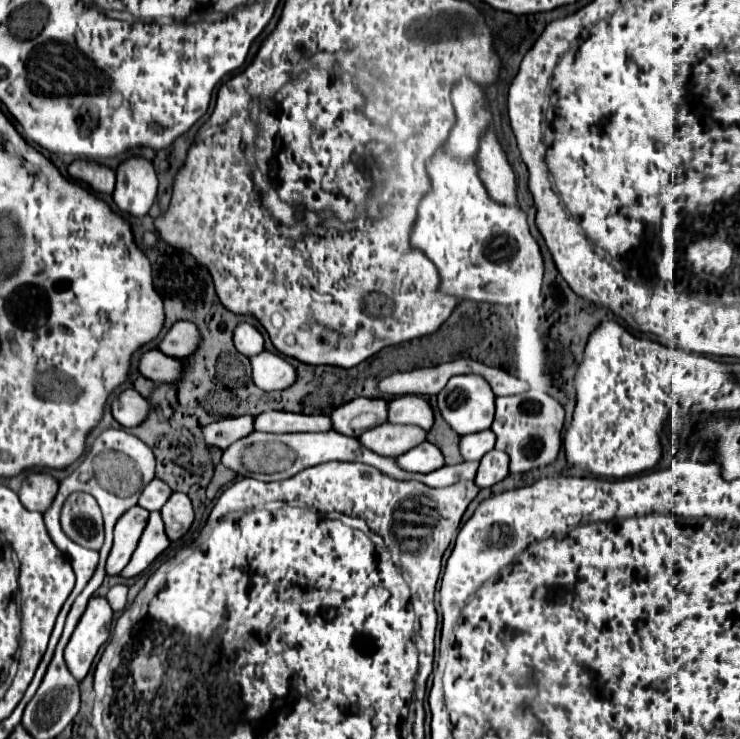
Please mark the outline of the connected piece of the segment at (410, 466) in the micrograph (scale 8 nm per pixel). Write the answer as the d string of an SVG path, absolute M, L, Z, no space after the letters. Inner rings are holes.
M424 441L418 447L402 453L400 457L396 457L398 467L402 467L404 471L412 471L412 473L430 473L438 467L444 465L442 453L438 451L438 447L434 447L432 443Z

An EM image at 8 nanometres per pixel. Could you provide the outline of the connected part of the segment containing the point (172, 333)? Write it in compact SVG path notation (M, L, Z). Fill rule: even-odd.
M176 321L164 339L158 343L158 349L168 357L182 359L198 345L198 329L190 321Z

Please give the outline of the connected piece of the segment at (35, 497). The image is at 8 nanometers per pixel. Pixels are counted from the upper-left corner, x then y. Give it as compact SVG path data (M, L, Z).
M32 471L28 473L26 479L22 479L18 497L26 509L44 513L46 507L50 507L56 491L58 491L58 481L50 473Z

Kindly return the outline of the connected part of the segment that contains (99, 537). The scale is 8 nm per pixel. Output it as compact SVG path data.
M72 493L62 507L60 515L62 531L78 545L98 551L104 541L102 513L96 499L90 493Z

